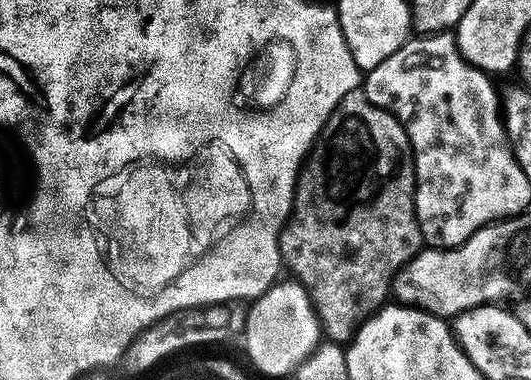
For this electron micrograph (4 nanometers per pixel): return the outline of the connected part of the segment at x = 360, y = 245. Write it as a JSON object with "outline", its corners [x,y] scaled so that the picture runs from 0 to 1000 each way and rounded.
{"outline":[[[725,289],[718,300],[689,300],[701,363],[712,384],[708,421],[697,447],[682,453],[682,474],[659,474],[659,489],[637,495],[633,511],[610,511],[606,474],[557,479],[550,558],[527,611],[527,687],[550,708],[548,729],[580,771],[608,887],[635,905],[653,905],[670,887],[678,858],[699,837],[733,782],[738,732],[770,679],[789,668],[800,645],[798,616],[783,576],[783,421],[761,329]]]}

